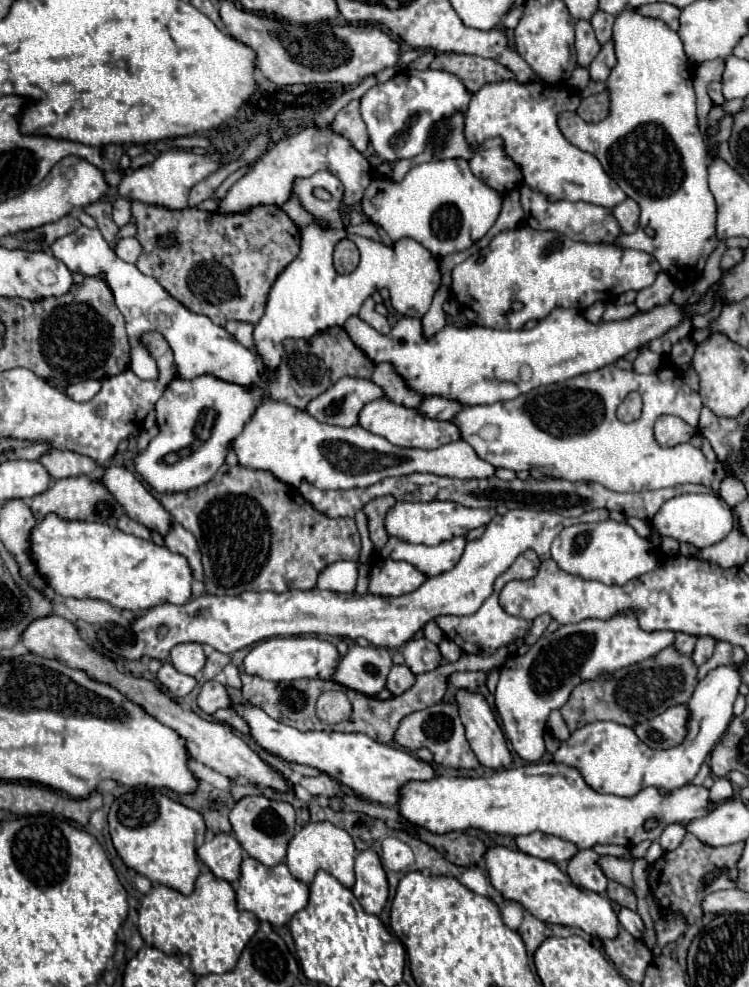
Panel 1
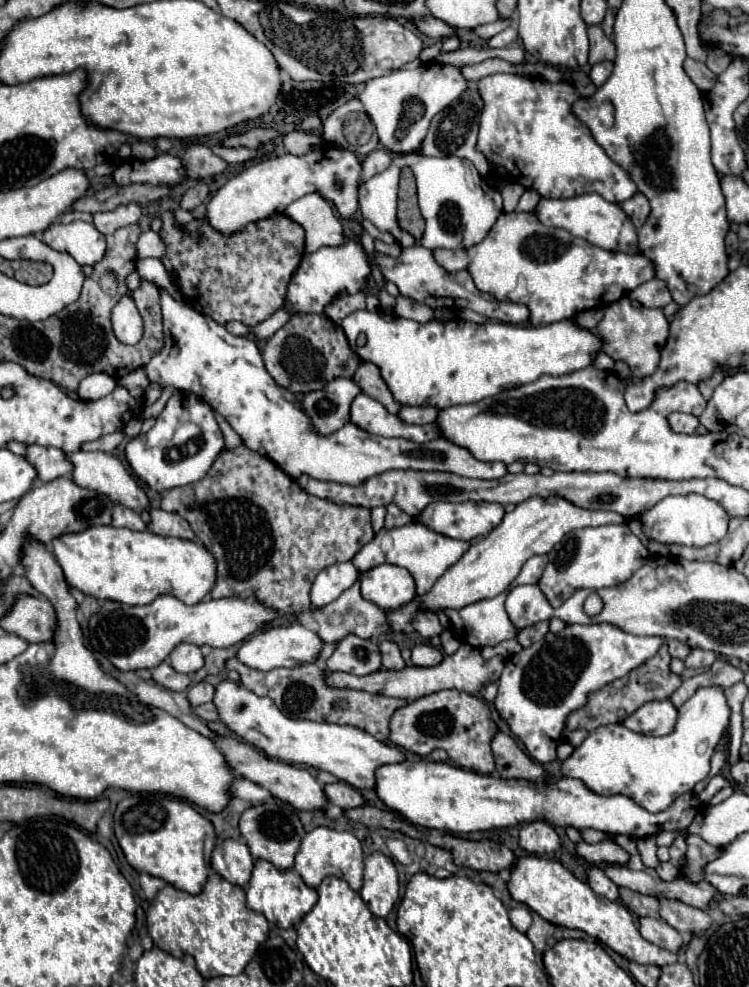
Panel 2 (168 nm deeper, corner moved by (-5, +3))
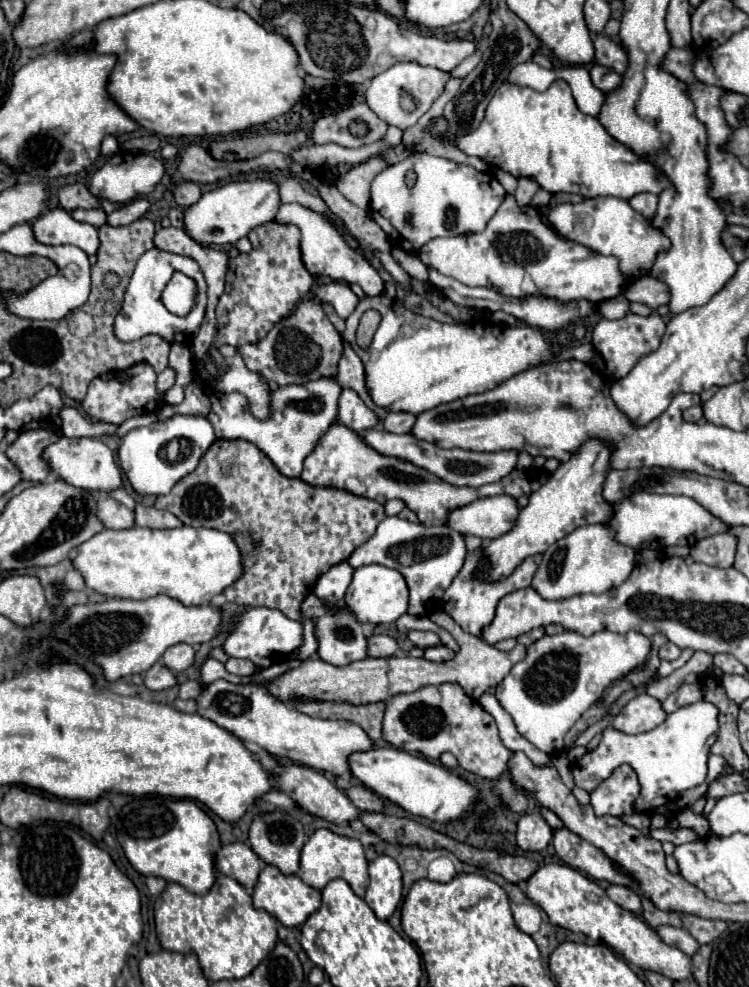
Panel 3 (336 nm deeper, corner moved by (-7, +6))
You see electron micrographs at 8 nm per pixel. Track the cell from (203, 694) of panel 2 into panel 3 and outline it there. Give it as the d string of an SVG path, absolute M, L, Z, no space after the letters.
M186 680L186 682L182 682L178 688L180 688L180 690L178 690L178 698L190 700L190 698L196 698L196 696L200 694L202 684L196 682L196 680Z

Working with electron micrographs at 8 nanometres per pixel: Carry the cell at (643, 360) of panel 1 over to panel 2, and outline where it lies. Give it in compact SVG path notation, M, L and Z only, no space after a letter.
M622 297L604 309L604 317L596 327L596 333L604 339L602 353L616 361L626 361L634 377L646 377L658 369L658 359L666 343L668 327L668 319L664 317L662 309L648 309L642 305L634 307L628 297Z

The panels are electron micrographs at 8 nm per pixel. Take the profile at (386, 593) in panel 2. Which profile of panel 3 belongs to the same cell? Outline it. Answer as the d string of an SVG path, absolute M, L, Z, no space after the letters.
M380 564L360 566L354 570L352 584L344 594L344 604L350 608L350 612L360 624L390 624L396 622L408 610L408 586L402 574L394 568L386 568Z

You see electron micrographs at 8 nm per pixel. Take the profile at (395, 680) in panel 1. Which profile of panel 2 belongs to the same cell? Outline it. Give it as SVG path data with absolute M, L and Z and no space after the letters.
M382 641L380 643L380 653L382 653L382 667L390 671L400 671L406 667L406 661L400 655L400 649L392 641Z

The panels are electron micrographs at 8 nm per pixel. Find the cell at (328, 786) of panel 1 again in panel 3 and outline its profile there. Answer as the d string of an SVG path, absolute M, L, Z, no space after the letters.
M362 784L352 786L346 794L352 800L352 804L362 812L382 812L384 810L384 800Z

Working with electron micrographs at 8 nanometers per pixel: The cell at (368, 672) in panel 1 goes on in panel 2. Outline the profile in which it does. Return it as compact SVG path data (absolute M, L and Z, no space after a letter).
M348 635L340 641L334 655L326 661L326 671L346 671L354 675L372 675L382 669L382 655L378 645L360 639L356 635Z

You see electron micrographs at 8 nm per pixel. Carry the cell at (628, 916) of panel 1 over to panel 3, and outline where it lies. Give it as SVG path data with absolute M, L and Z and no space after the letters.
M660 926L656 928L658 936L668 944L668 946L674 946L674 948L680 948L686 956L694 956L700 948L700 944L688 934L688 930L684 928L674 928L674 926Z

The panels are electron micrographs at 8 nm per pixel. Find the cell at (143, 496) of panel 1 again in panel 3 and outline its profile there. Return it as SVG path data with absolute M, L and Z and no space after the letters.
M62 436L60 440L56 440L54 444L48 444L48 448L44 448L44 460L58 478L62 478L66 484L72 484L76 488L112 490L112 488L122 486L122 478L120 478L116 462L114 462L114 454L98 438L66 438L66 436Z

